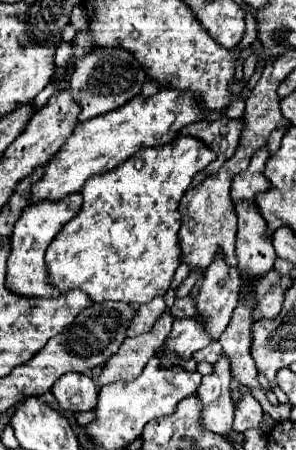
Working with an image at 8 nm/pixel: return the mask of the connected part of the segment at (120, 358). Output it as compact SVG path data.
M166 309L150 333L140 337L128 337L126 343L120 347L120 351L104 365L100 375L100 385L122 381L122 379L134 379L136 373L144 369L148 359L156 353L160 343L170 333L172 321L174 321L174 315L170 309Z

